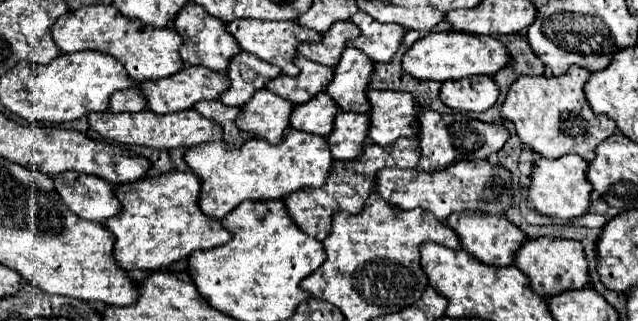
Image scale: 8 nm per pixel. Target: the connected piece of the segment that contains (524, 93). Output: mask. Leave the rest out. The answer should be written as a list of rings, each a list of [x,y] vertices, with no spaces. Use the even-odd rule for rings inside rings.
[[[572,66],[568,74],[556,76],[522,76],[510,86],[510,92],[502,104],[502,118],[512,120],[524,146],[534,148],[544,158],[562,158],[566,154],[578,154],[586,162],[594,160],[596,146],[616,132],[616,122],[604,114],[594,114],[586,96],[584,84],[590,72],[580,66]]]

